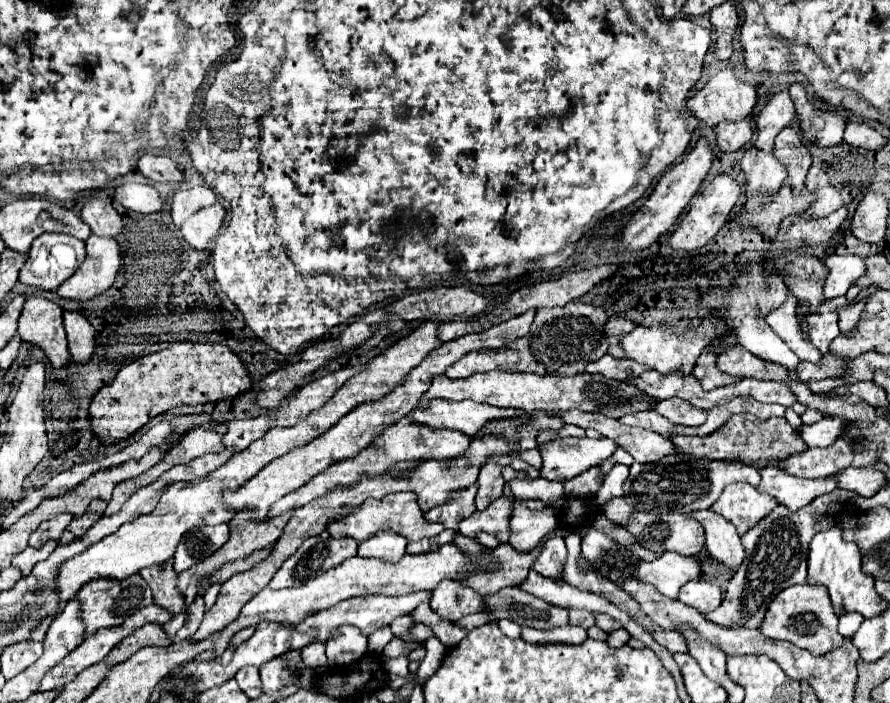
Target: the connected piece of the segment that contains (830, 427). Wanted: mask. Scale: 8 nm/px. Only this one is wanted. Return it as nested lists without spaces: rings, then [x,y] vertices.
[[[821,418],[819,422],[815,422],[811,426],[803,424],[801,436],[807,446],[829,446],[841,436],[843,428],[845,428],[845,424],[841,424],[841,420],[837,420],[837,418]]]

